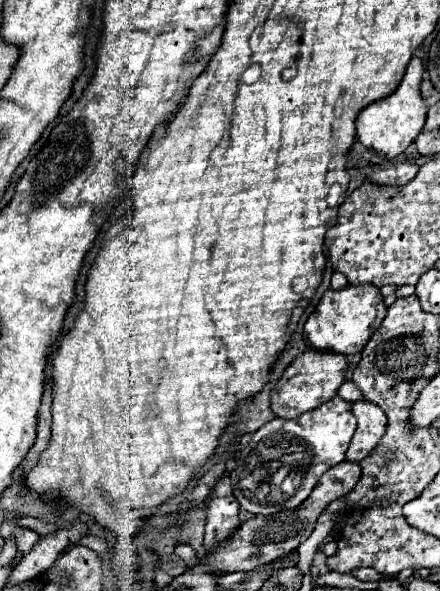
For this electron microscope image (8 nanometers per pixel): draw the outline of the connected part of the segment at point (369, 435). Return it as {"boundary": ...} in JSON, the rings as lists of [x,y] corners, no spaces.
{"boundary":[[[366,400],[352,402],[352,414],[356,416],[358,426],[346,452],[346,460],[360,462],[364,456],[368,456],[368,452],[372,452],[372,448],[376,448],[380,436],[384,434],[386,414],[382,412],[380,406]]]}

